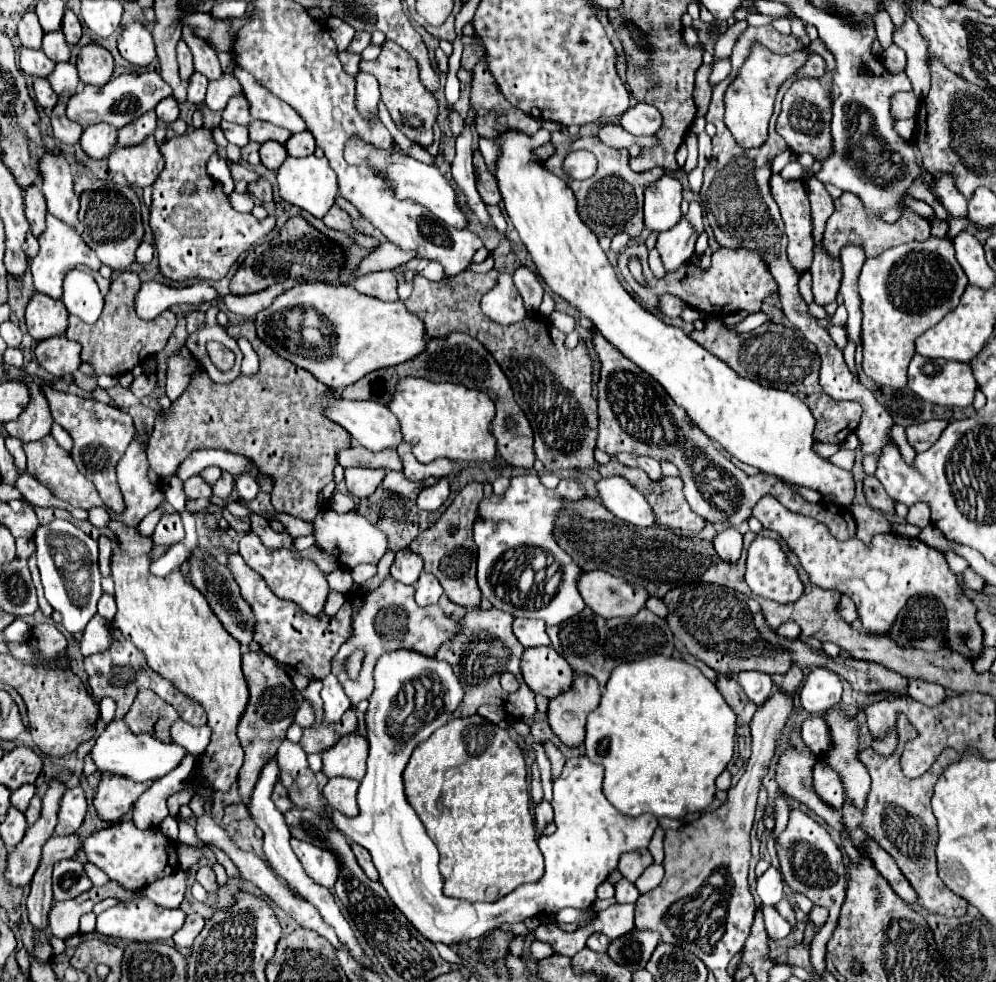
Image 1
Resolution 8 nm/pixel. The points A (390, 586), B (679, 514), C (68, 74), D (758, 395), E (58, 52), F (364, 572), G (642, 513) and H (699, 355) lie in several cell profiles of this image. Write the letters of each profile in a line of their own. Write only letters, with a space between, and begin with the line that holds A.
A
B
C
D H
E
F
G

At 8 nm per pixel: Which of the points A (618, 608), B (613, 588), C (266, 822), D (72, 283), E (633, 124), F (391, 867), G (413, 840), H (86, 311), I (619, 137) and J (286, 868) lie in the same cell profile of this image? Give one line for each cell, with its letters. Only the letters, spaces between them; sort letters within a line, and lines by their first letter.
A B
C J
D H
E
F G
I

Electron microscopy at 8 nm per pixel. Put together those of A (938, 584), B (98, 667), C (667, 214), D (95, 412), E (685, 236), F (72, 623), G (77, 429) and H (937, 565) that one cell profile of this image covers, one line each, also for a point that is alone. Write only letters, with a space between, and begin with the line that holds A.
A H
B
C
D G
E
F

